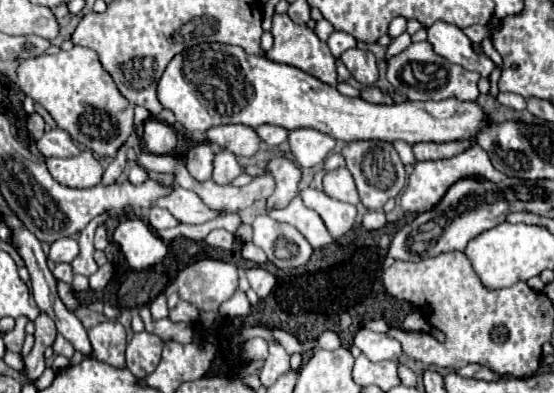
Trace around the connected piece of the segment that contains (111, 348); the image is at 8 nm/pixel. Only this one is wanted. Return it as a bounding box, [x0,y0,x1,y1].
[88,320,126,368]

